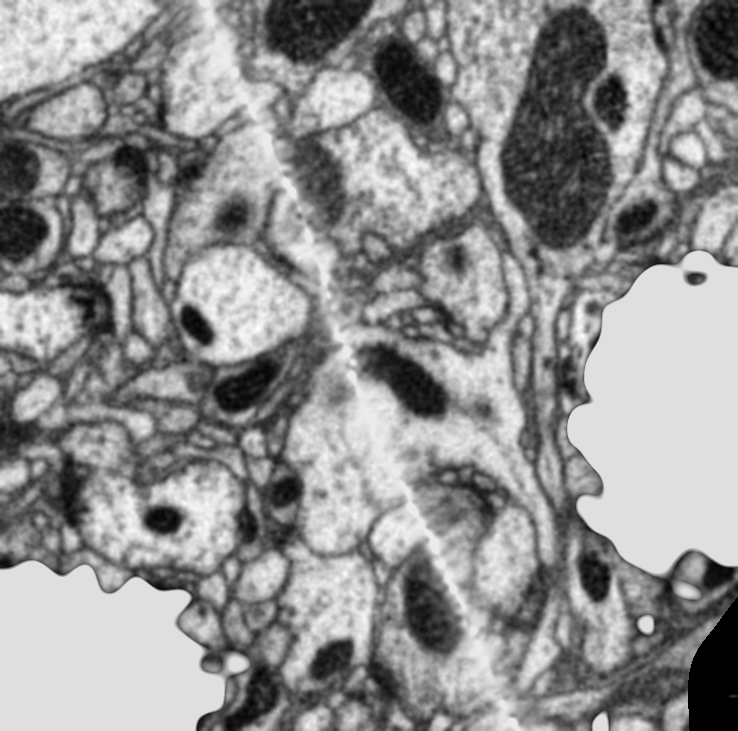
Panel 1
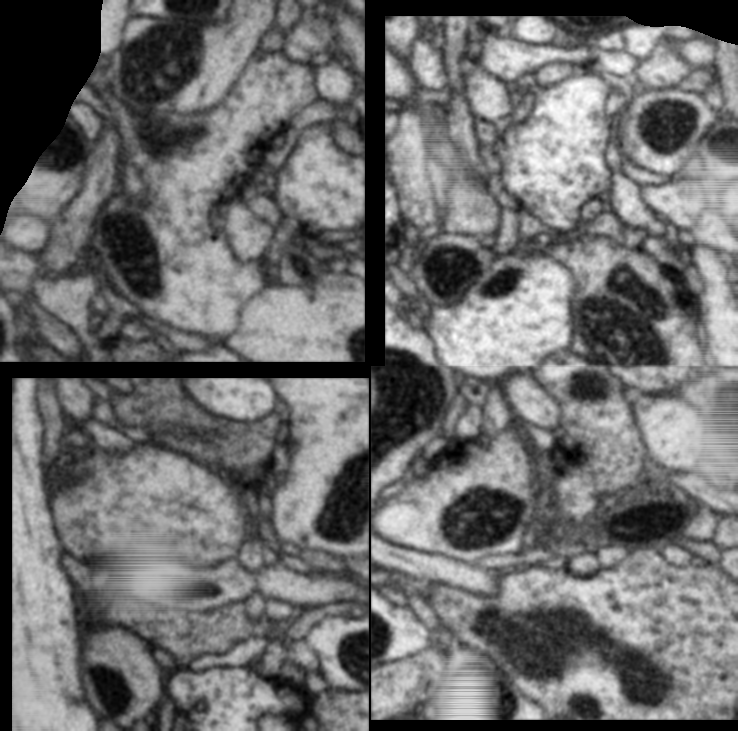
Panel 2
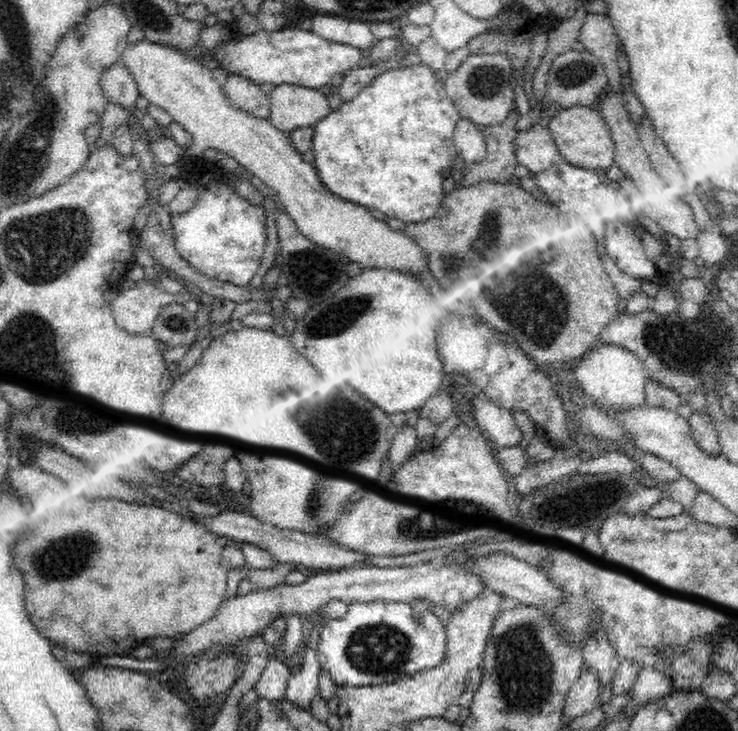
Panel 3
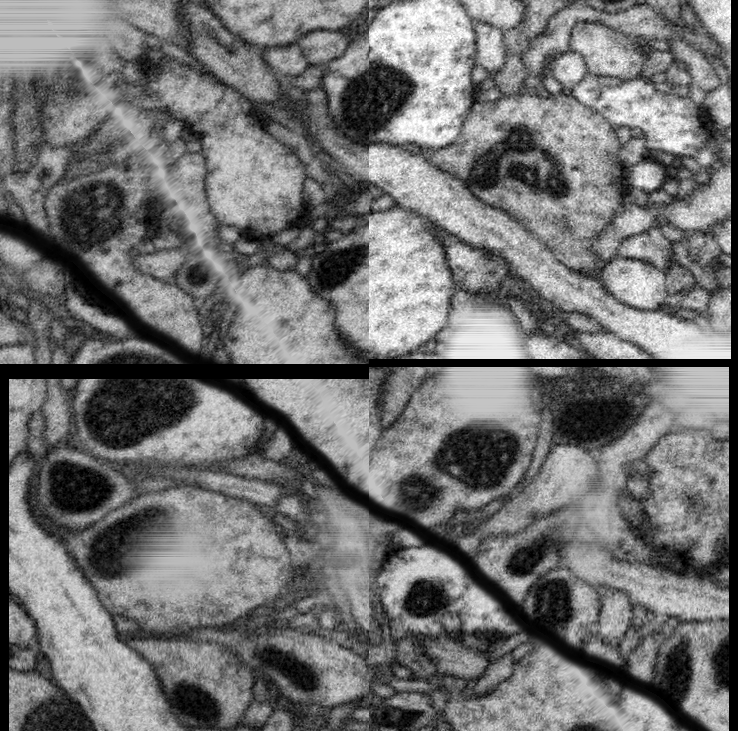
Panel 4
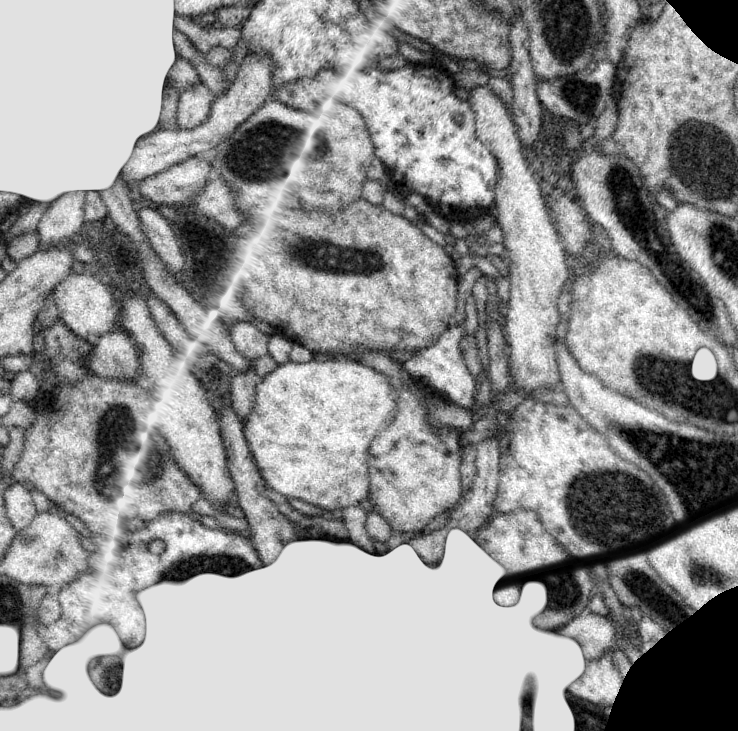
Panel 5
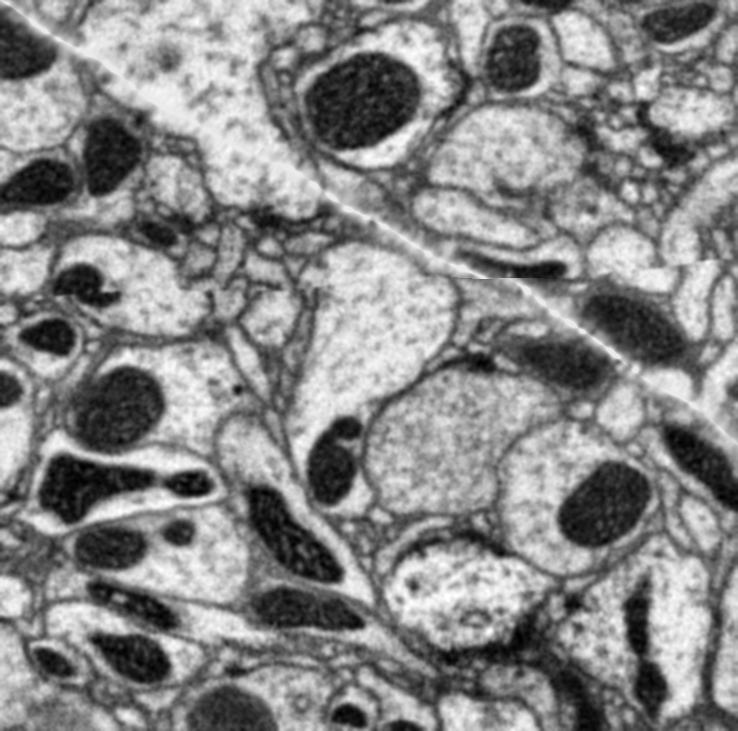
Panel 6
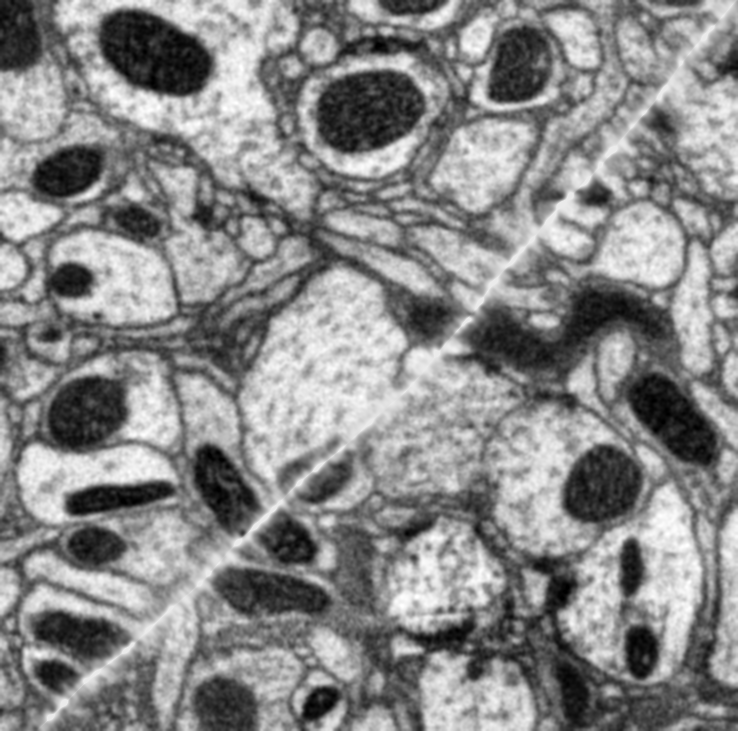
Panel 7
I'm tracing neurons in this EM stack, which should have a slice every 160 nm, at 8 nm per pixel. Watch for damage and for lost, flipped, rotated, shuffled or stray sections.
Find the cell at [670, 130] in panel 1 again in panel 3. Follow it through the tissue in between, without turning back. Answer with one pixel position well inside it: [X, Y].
[598, 655]

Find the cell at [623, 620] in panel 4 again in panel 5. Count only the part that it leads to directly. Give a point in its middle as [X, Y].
[251, 87]

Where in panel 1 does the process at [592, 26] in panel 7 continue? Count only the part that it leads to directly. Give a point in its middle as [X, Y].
[79, 111]

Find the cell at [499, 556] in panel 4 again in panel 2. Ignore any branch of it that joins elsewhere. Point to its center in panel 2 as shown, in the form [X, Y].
[352, 728]

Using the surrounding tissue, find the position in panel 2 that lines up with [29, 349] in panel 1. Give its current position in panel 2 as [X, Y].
[549, 109]

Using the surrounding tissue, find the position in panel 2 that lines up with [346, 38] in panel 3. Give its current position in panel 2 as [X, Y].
[541, 43]

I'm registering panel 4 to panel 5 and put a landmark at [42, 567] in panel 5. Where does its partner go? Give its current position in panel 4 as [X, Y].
[525, 36]

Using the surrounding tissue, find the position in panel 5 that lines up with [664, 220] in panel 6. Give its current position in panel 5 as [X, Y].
[24, 335]

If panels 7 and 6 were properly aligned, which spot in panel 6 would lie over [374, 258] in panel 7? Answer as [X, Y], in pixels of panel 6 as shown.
[374, 256]

